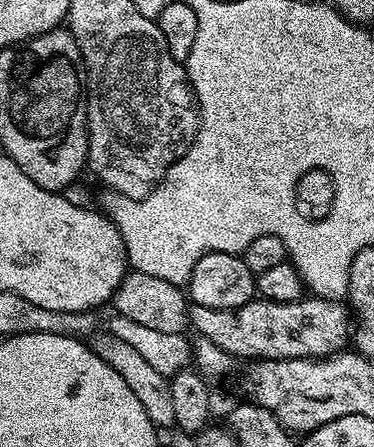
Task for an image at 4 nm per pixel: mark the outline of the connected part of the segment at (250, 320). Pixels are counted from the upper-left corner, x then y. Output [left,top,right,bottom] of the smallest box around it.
[189,296,353,360]

